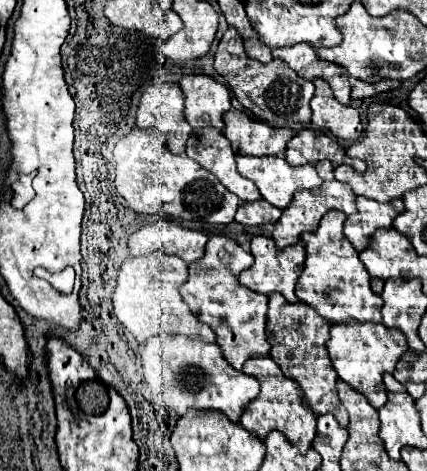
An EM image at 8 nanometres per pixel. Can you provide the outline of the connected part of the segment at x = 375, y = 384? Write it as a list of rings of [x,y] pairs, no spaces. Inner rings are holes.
[[[341,324],[331,326],[331,338],[327,340],[327,352],[339,378],[351,388],[361,392],[373,408],[381,408],[387,402],[383,374],[393,372],[401,356],[407,352],[405,336],[399,330],[385,330],[381,324]]]

